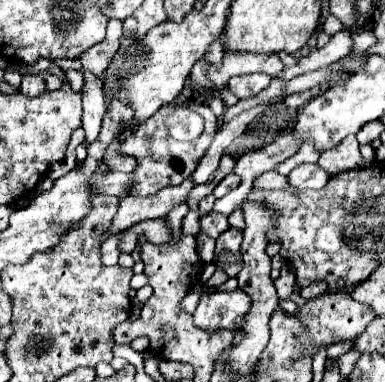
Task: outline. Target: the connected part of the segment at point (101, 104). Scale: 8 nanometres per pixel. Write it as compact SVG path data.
M55 60L57 66L63 70L79 70L85 76L83 84L83 130L85 138L91 142L99 134L103 112L107 110L107 98L105 98L105 82L101 78L95 78L91 72L87 72L79 60Z

